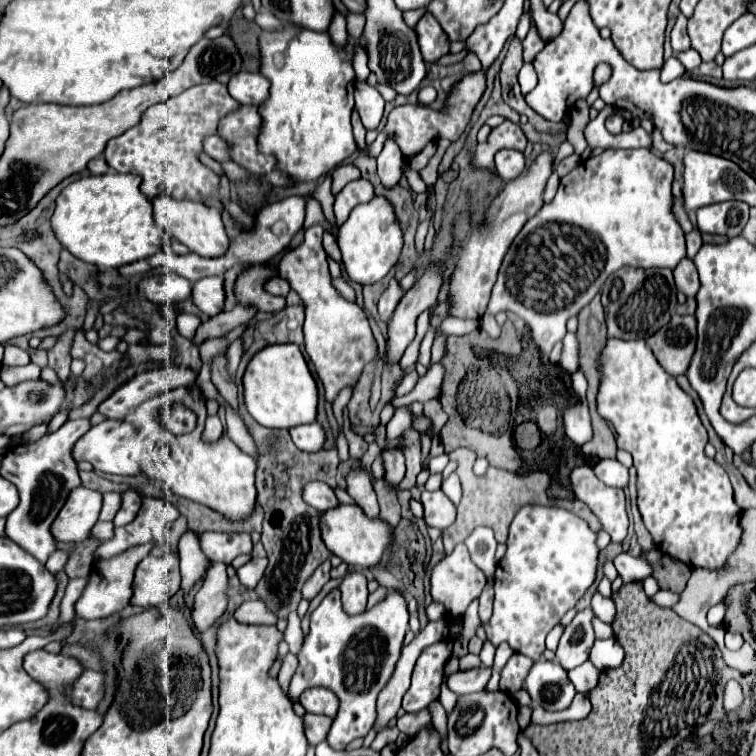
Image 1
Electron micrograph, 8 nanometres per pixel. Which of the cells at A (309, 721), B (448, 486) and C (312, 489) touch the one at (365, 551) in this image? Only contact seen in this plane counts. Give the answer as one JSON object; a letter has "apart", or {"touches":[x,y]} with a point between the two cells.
{"A":"apart","B":"apart","C":{"touches":[330,508]}}

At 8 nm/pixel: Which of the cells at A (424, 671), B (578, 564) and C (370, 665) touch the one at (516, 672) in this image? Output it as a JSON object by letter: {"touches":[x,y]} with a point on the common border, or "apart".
{"A":"apart","B":{"touches":[525,655]},"C":"apart"}

